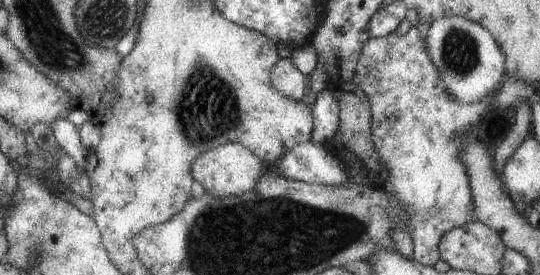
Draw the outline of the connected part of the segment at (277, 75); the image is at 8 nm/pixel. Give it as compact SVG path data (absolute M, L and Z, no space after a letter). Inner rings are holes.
M288 54L284 58L279 58L270 73L271 84L285 97L298 101L305 98L305 79L292 64Z

